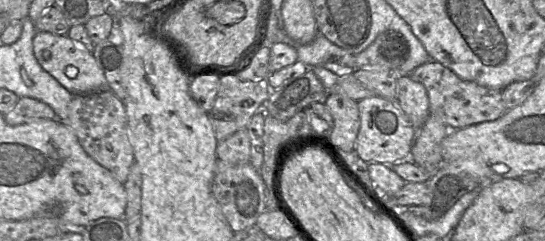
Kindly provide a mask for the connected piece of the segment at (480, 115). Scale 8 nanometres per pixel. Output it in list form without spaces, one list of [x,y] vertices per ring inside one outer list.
[[[430,61],[420,65],[410,73],[410,77],[414,81],[421,83],[426,89],[430,115],[440,119],[449,130],[494,121],[507,111],[502,100],[501,90],[465,81],[437,61]]]

